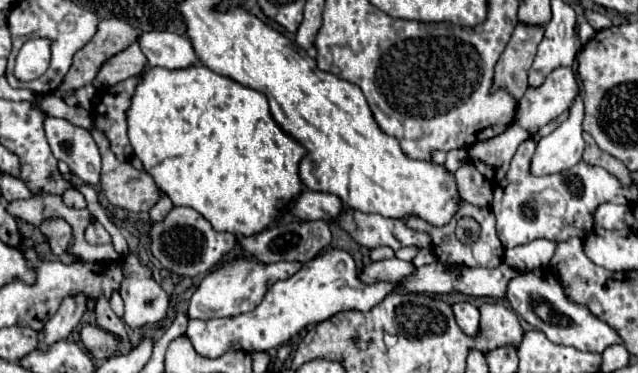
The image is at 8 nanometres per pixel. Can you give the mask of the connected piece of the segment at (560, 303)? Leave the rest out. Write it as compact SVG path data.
M533 269L533 271L519 273L517 277L513 277L507 283L505 301L519 317L523 317L535 329L543 331L547 335L547 339L557 345L571 345L581 351L603 353L605 347L621 343L621 337L607 323L599 321L585 307L571 303L565 297L563 287L557 281L557 277L547 269Z

